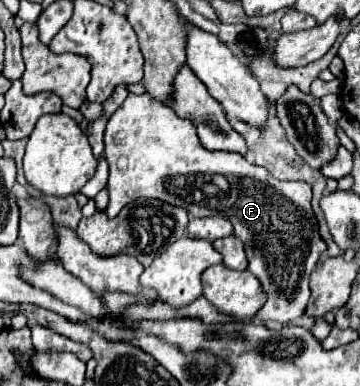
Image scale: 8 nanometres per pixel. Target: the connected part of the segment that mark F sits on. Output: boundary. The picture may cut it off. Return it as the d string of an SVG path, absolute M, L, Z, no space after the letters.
M129 94L123 106L109 118L105 128L105 158L109 162L109 218L117 216L125 204L141 196L181 206L199 218L225 216L233 224L235 236L245 244L249 272L259 278L263 292L267 294L267 302L255 318L261 322L277 320L287 324L289 320L305 314L309 300L309 276L313 268L317 268L323 252L327 252L327 244L319 234L319 224L311 210L311 186L307 182L283 182L273 178L267 168L249 164L237 152L211 152L203 148L189 120L179 118L167 104L149 100L145 94Z

